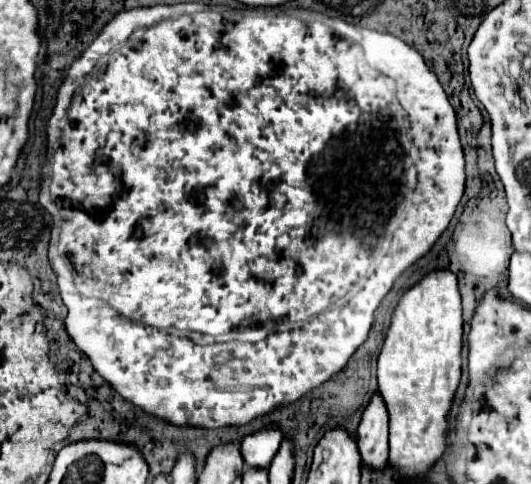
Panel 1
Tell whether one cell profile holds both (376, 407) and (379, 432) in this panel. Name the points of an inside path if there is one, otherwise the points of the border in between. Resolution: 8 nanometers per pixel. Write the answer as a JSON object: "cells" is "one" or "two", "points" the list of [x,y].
{"cells":"one","points":[[378,420]]}

